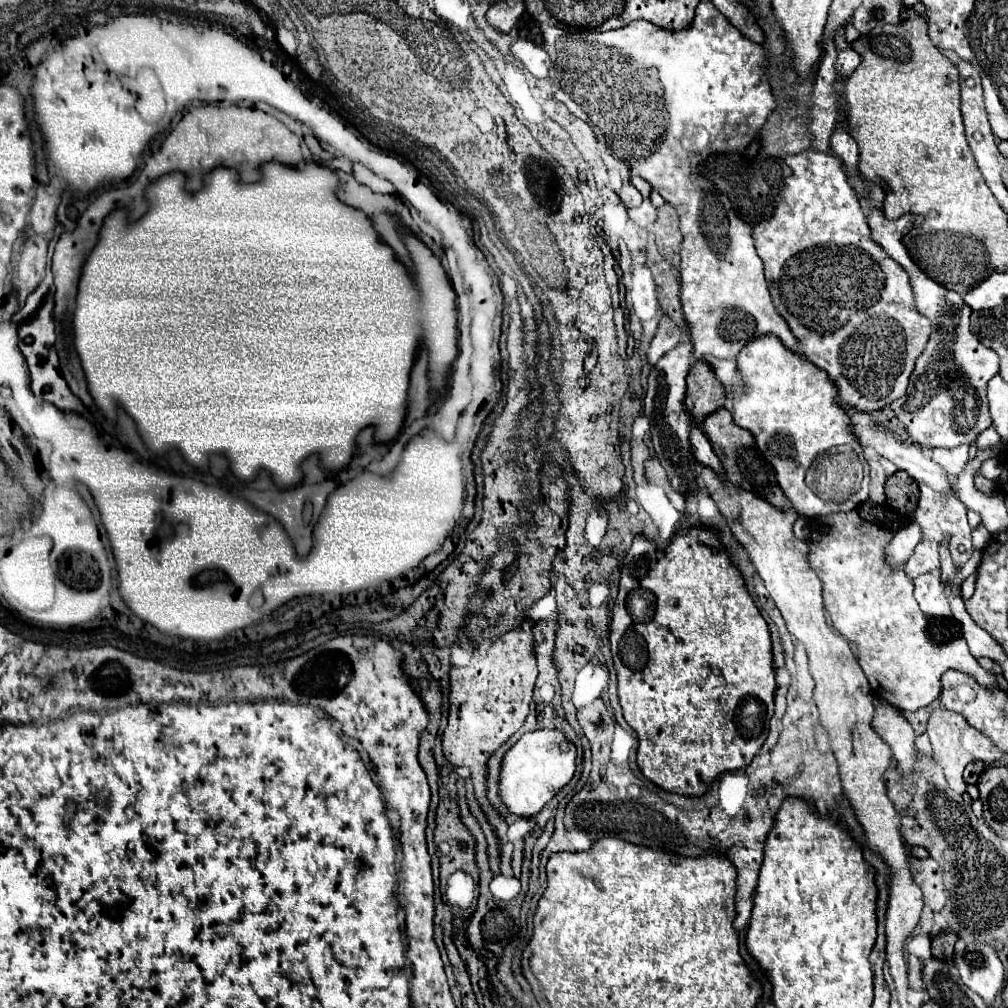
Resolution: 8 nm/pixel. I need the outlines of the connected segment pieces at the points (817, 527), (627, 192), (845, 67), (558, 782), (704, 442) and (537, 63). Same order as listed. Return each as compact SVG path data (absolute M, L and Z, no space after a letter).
M856 511L850 513L834 513L830 517L810 521L810 567L818 573L822 581L822 597L824 597L824 609L830 613L834 629L854 643L858 647L858 661L868 675L868 681L872 685L874 697L884 699L892 707L900 711L918 711L922 707L928 707L940 697L940 677L950 671L962 671L972 676L978 685L986 691L998 689L996 677L988 671L984 671L978 661L974 663L974 657L970 655L968 643L964 637L950 639L948 643L936 645L928 633L928 619L926 615L918 609L918 603L914 601L914 585L912 581L906 579L904 569L890 571L886 569L886 563L882 561L882 545L890 541L890 531L884 527L878 527L874 523L862 521Z
M626 183L626 185L622 185L622 189L620 189L620 199L622 199L622 203L624 203L624 207L626 209L632 209L632 207L638 207L640 203L642 203L642 195L636 191L636 187L634 185L630 185L630 183Z
M844 27L836 33L834 43L836 43L836 49L838 49L836 73L838 73L838 75L842 75L842 77L846 77L846 75L850 75L850 73L858 67L860 57L858 57L858 53L856 53L856 51L852 51L852 49L850 49L850 43L844 39Z
M556 729L524 733L500 763L498 795L508 811L516 817L532 819L542 807L572 779L576 769L576 747Z
M692 425L692 431L690 431L690 445L692 445L692 453L694 453L694 457L698 459L700 465L712 469L714 473L724 473L720 457L716 457L714 449L712 449L712 445L708 441L708 437L696 425Z
M518 39L510 45L510 55L522 67L526 67L534 77L538 77L538 79L548 77L550 57L544 51L544 47L538 47L538 45L534 45L532 41L526 41L526 39Z

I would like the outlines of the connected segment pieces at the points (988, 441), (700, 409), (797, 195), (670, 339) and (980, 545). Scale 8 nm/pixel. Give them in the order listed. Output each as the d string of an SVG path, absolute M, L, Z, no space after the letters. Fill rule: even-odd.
M988 427L988 429L984 429L984 431L978 435L978 439L976 439L976 445L978 445L978 449L994 447L994 445L998 445L998 443L1000 443L1000 435L996 433L996 429L994 429L994 427Z
M696 361L692 365L686 383L688 385L686 385L684 405L696 425L704 423L708 415L724 407L726 393L722 391L722 385L714 377L714 373L710 373L710 367L704 365L702 361Z
M802 151L802 153L796 153L796 155L788 155L786 159L788 167L792 169L792 175L786 179L786 185L784 185L784 191L780 193L780 199L778 199L778 207L776 207L776 213L758 223L754 227L754 241L756 241L756 251L758 251L758 257L764 261L764 267L766 267L766 281L768 281L768 287L770 287L770 295L772 295L772 301L778 309L778 313L786 319L788 327L792 329L794 337L798 339L800 343L800 349L804 353L804 357L808 361L812 361L814 365L818 365L820 369L824 369L828 373L828 377L834 381L834 385L838 387L838 395L842 397L842 401L858 411L876 411L876 409L884 409L888 407L892 401L900 399L904 393L906 393L906 387L908 387L908 377L914 369L914 361L922 355L928 339L930 339L930 333L932 333L932 323L916 309L916 303L914 303L914 295L912 295L912 289L910 289L910 283L908 283L908 275L906 271L896 263L892 261L886 251L876 245L870 237L870 227L866 223L866 217L860 209L860 203L852 191L852 187L848 185L846 181L846 173L844 173L844 167L842 167L842 161L834 155L826 155L826 153L820 153L820 151Z
M662 317L660 319L660 325L658 325L658 331L652 339L652 345L650 345L650 353L648 353L648 365L652 367L654 363L658 363L658 359L668 353L670 349L674 349L678 345L678 341L682 339L682 333L680 329L668 319L668 317Z
M980 525L980 527L977 527L972 532L972 543L973 547L983 551L986 548L986 545L988 545L988 541L990 541L990 533L988 533L987 529Z

